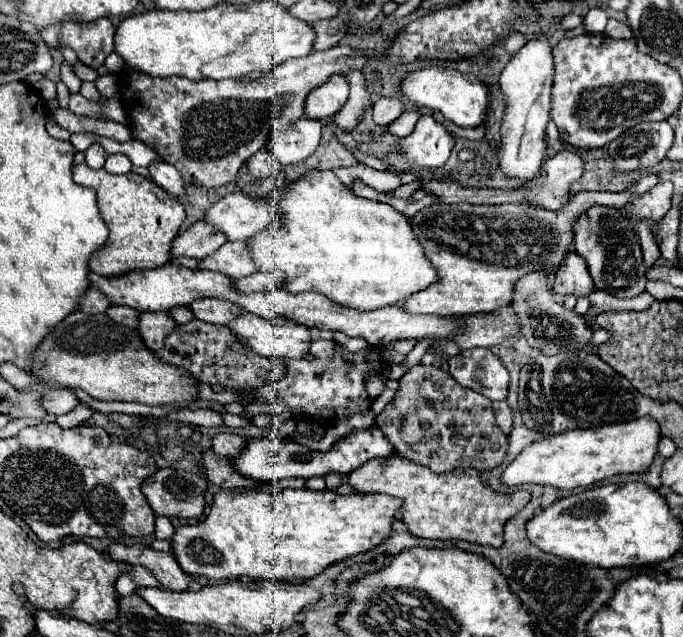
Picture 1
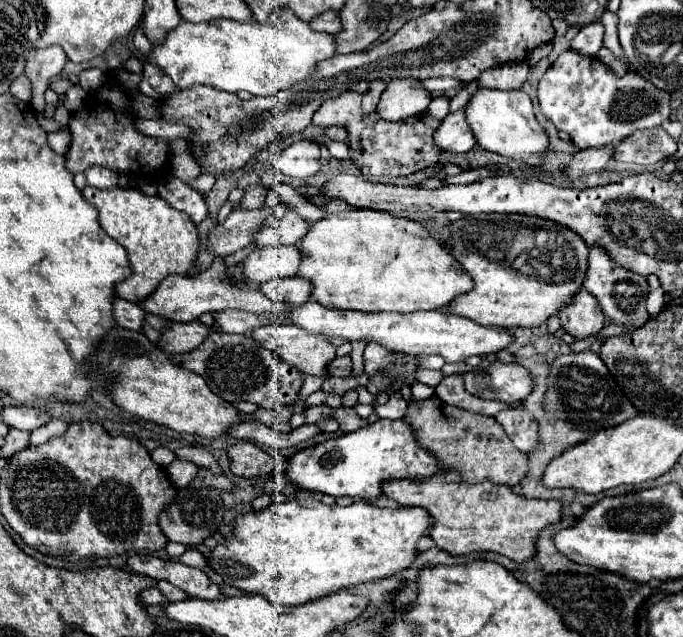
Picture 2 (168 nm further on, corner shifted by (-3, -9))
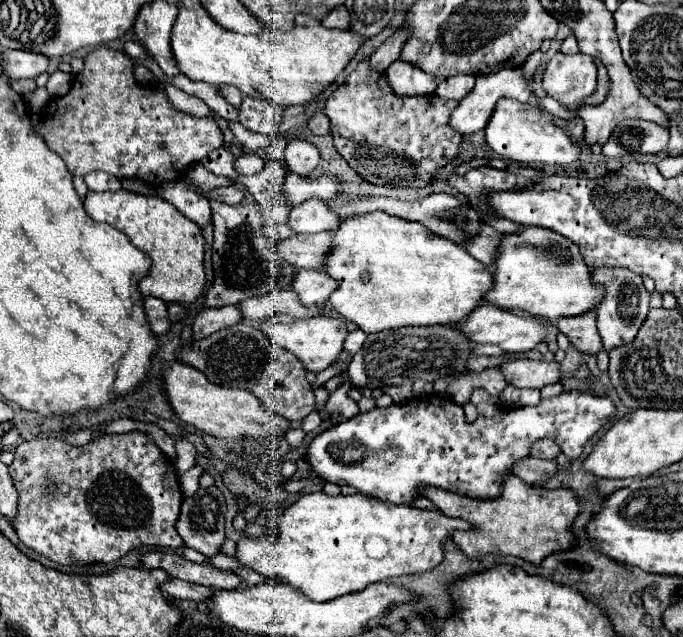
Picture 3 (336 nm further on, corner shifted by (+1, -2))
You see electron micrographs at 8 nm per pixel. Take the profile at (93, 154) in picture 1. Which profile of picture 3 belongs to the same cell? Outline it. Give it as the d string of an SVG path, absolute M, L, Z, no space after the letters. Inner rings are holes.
M90 172L88 176L84 176L84 182L92 192L108 192L108 190L116 192L122 188L120 180L116 180L114 176L108 176L106 172Z

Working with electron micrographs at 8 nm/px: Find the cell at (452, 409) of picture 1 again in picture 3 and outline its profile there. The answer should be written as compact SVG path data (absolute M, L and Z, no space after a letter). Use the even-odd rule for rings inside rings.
M524 458L520 464L514 466L514 474L528 484L542 484L558 472L558 464L552 460L538 460L538 458Z

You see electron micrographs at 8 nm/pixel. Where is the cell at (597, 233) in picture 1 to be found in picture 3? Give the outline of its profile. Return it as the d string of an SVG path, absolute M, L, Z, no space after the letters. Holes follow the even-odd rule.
M596 268L592 278L598 284L604 284L604 288L608 292L608 296L604 296L604 304L600 304L600 308L596 312L598 312L598 332L602 336L604 350L610 352L636 338L636 334L650 310L650 306L648 306L650 294L646 292L642 278L626 268Z

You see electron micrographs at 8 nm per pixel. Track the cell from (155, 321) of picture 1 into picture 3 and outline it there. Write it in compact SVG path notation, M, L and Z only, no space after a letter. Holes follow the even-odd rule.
M238 306L206 308L194 320L194 340L202 340L218 330L236 326L240 320L242 320L242 312Z

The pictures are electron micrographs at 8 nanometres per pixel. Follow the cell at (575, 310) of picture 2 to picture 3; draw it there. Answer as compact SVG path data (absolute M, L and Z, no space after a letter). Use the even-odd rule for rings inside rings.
M586 312L584 316L558 320L556 326L578 352L592 356L602 350L602 340L596 328L596 312Z

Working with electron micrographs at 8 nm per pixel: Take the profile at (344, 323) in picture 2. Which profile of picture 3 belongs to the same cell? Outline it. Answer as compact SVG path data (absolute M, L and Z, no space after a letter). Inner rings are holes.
M482 304L478 306L468 320L460 322L458 326L472 342L476 344L496 344L500 348L504 348L506 352L524 352L524 350L534 350L540 342L546 342L548 348L552 352L556 352L556 336L558 336L558 328L552 322L544 322L540 318L526 318L526 316L518 316L512 314L508 310L496 308L494 304Z

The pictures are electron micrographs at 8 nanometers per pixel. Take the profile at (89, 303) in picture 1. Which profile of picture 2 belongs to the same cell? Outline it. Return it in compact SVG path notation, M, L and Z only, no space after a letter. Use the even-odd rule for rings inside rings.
M120 297L112 299L112 317L114 317L118 327L140 331L144 315L146 313L140 309L138 303L132 303L132 301L126 301L126 299L120 299Z

